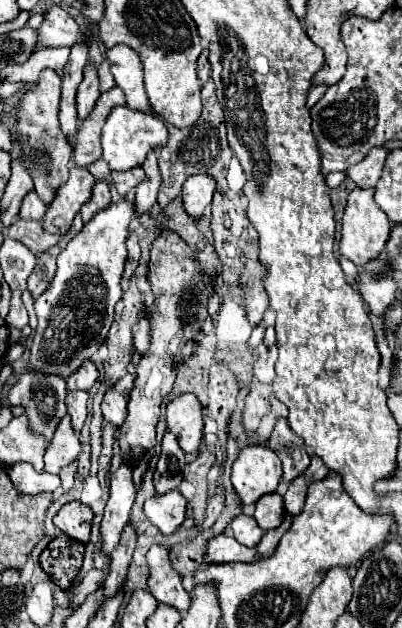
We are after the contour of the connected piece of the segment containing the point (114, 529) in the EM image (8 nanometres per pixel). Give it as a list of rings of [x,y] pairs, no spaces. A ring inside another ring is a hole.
[[[121,464],[117,472],[111,476],[111,496],[105,506],[105,514],[101,520],[101,548],[107,556],[117,548],[119,536],[129,522],[129,512],[135,502],[135,486],[131,480],[131,466]]]

